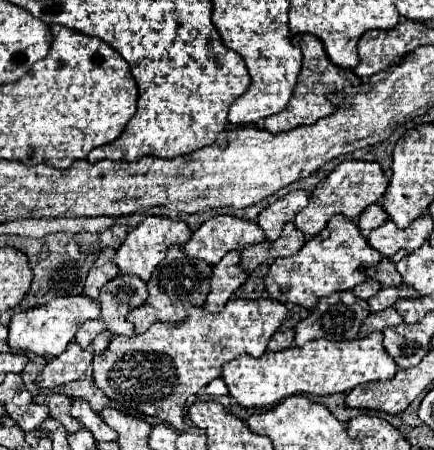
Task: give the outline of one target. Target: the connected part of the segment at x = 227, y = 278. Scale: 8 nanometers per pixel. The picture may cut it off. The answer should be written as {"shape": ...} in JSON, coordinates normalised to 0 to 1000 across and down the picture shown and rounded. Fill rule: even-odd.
{"shape":[[[530,558],[525,567],[516,567],[516,576],[507,584],[498,584],[488,593],[484,651],[479,651],[479,664],[475,664],[465,687],[475,687],[484,696],[512,691],[512,682],[535,660],[535,651],[553,633],[562,633],[571,611],[567,611],[567,602],[558,602],[548,593],[548,584],[553,584],[553,562],[548,558]]]}

